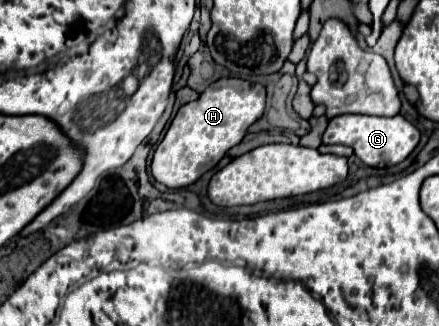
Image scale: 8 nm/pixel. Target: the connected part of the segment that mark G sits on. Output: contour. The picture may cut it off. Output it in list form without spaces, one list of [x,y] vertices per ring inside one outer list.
[[[342,114],[328,122],[328,128],[322,136],[324,144],[342,144],[354,148],[354,154],[368,166],[384,168],[402,162],[420,142],[420,132],[400,114],[394,118],[366,116],[366,114]]]

